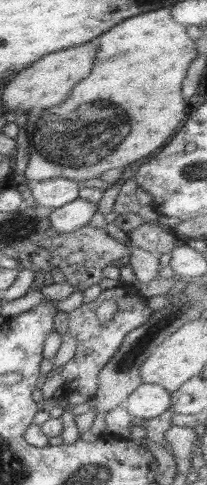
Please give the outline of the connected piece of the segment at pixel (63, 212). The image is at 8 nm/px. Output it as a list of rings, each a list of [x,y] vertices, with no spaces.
[[[78,198],[53,210],[49,216],[49,222],[58,233],[75,232],[82,226],[90,225],[90,219],[96,213],[97,207],[96,203]]]

